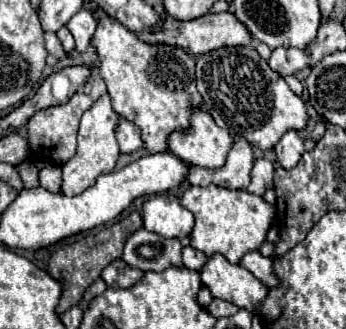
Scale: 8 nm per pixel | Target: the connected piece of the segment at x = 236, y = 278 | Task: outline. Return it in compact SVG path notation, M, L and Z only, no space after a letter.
M219 254L211 256L211 258L205 262L205 266L199 270L199 276L201 276L203 286L209 288L209 292L211 292L213 298L227 300L227 302L231 302L231 304L235 304L235 306L239 306L239 308L249 310L249 312L253 312L255 306L267 296L267 286L265 286L263 282L259 282L247 268L243 268L243 266L239 266L239 264L231 264L231 262L227 262L227 260L225 260L223 256L219 256Z

